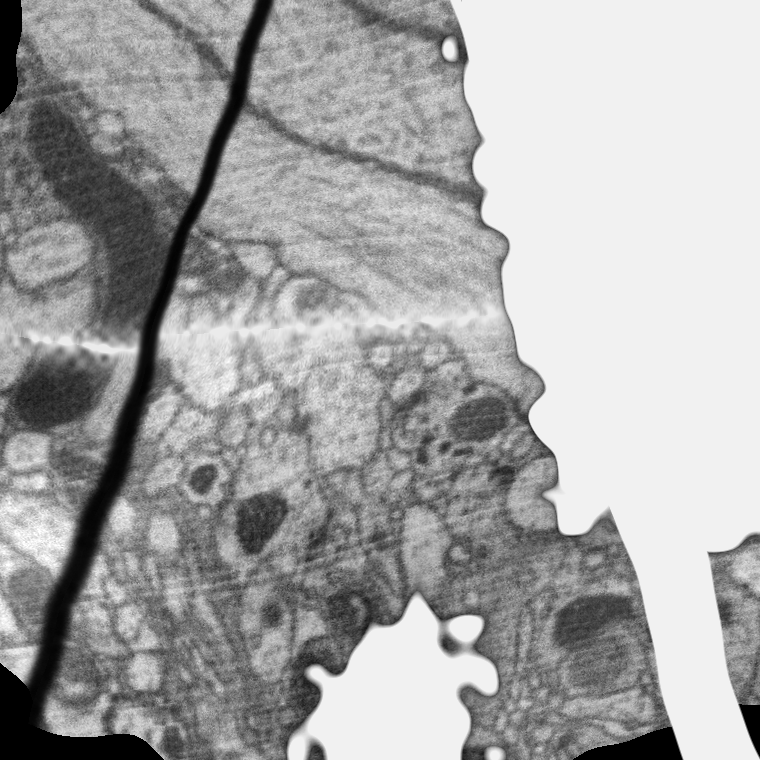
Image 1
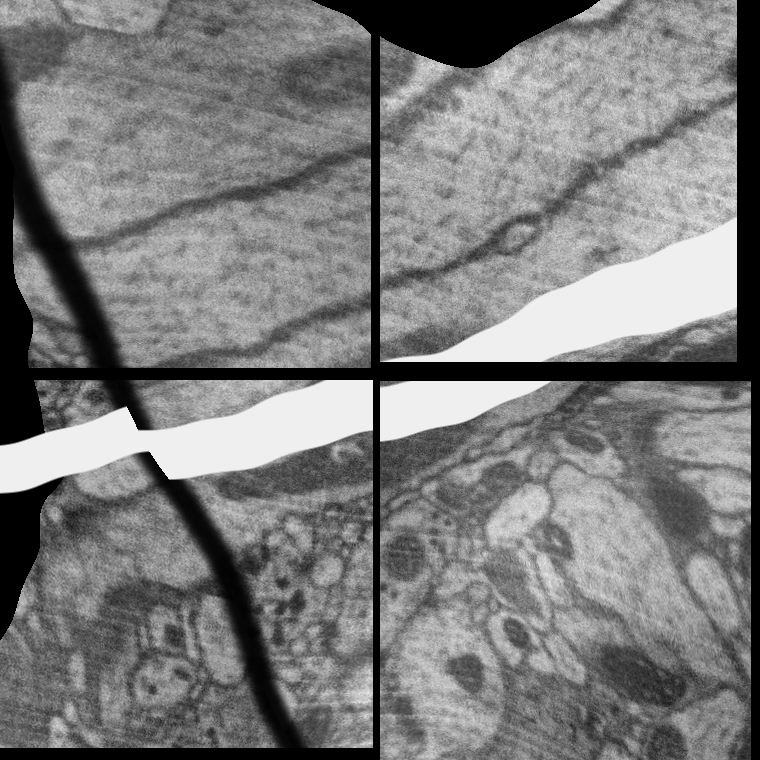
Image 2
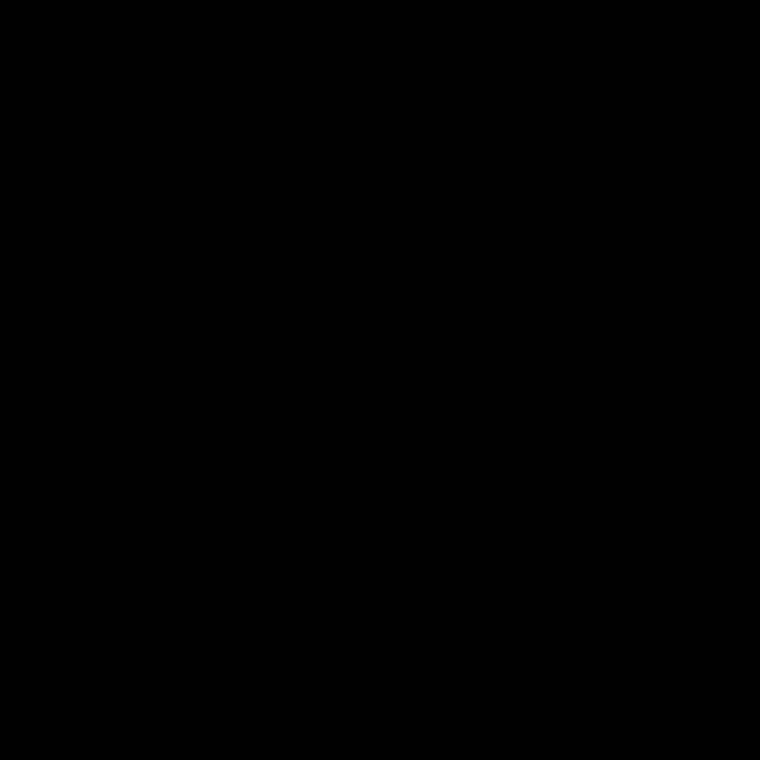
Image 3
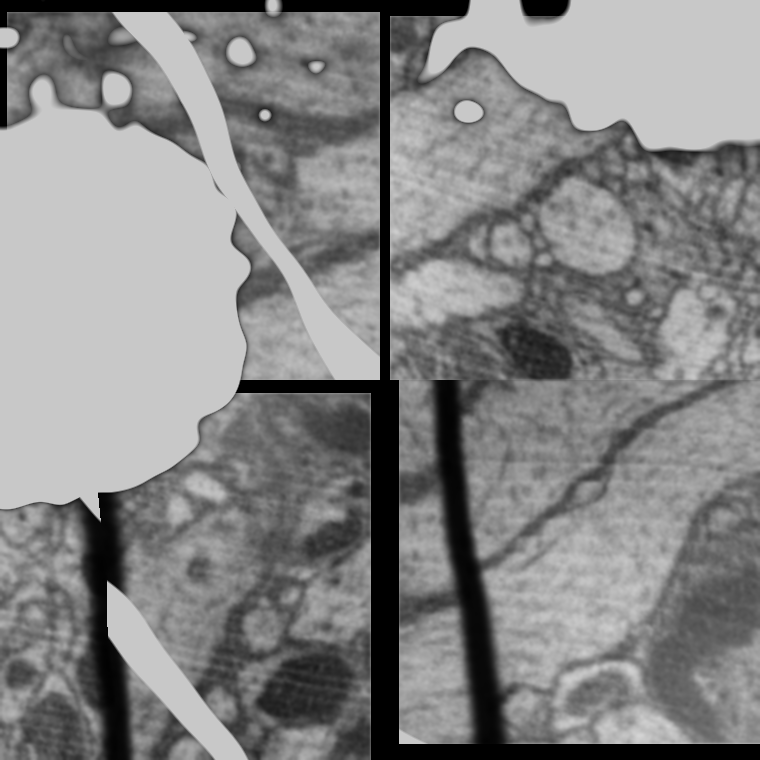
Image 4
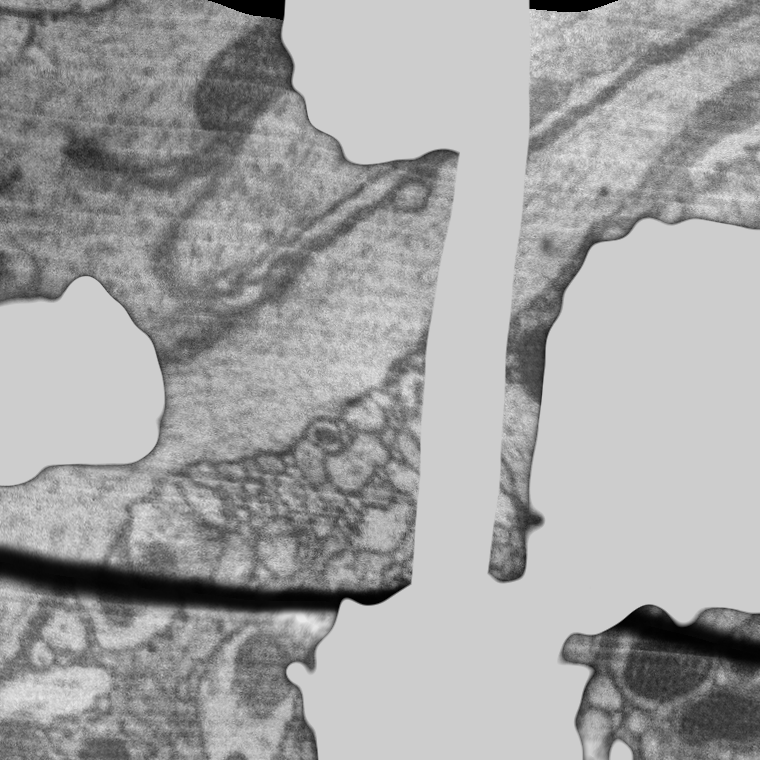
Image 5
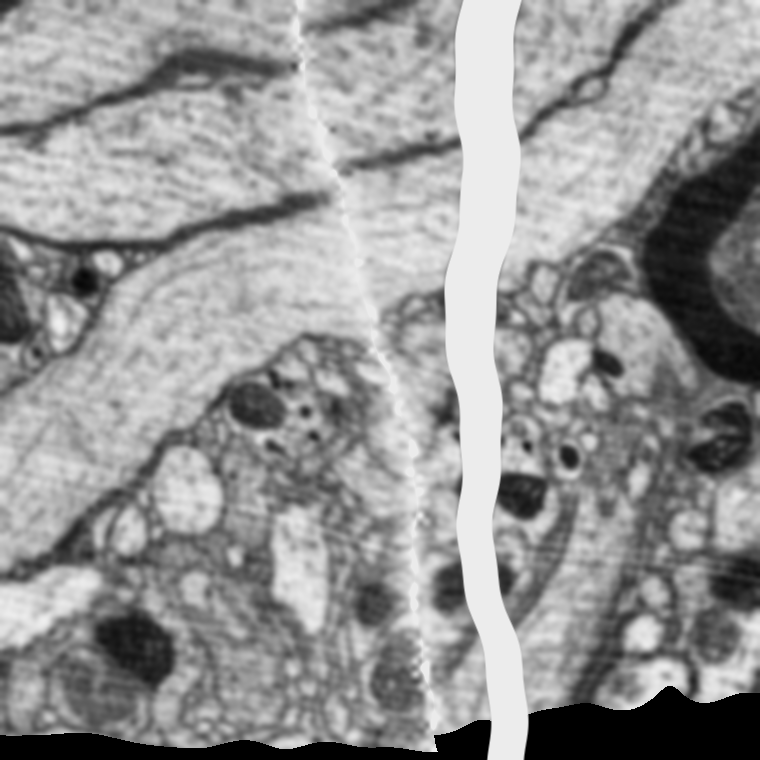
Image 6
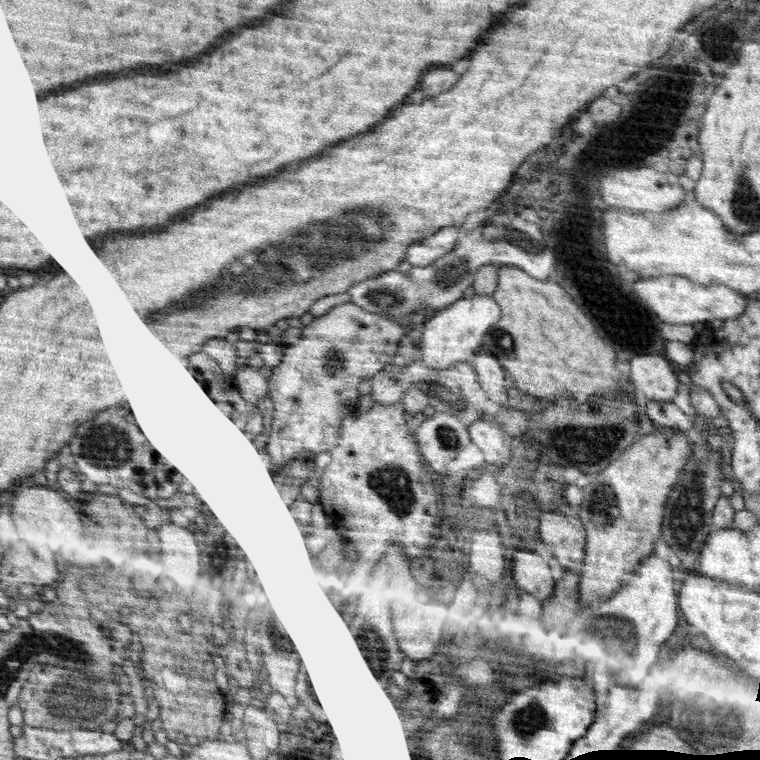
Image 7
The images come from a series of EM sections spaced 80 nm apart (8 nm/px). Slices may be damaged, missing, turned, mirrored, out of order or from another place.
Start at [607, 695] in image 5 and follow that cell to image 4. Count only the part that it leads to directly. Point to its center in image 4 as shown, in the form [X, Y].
[220, 704]

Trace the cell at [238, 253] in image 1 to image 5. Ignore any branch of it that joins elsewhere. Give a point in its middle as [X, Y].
[368, 414]

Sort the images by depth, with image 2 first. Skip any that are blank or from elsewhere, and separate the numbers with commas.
2, 7, 1, 6, 4, 5

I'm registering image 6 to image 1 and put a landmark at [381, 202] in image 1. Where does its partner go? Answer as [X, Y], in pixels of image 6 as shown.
[382, 203]

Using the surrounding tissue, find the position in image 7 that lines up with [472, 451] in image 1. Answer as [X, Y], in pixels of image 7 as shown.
[118, 481]

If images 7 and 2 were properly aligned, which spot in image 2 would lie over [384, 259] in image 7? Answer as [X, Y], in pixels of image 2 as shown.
[451, 457]

